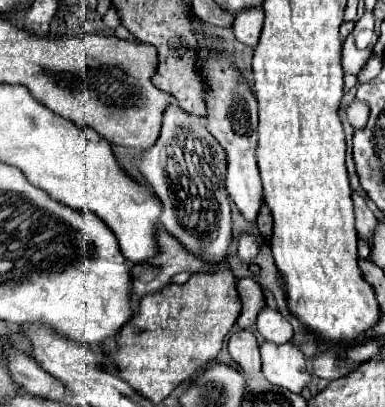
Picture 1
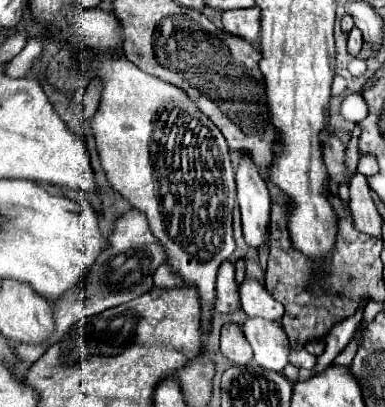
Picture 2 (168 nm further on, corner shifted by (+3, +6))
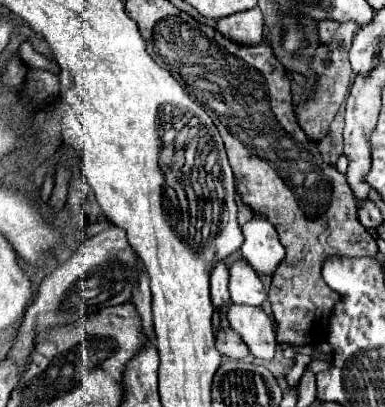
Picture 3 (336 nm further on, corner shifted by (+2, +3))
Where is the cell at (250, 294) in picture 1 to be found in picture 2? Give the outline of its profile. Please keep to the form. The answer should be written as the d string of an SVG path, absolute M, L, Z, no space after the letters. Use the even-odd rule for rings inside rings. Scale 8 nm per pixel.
M223 261L217 273L215 287L215 311L217 313L235 313L239 309L239 287L235 285L235 265Z

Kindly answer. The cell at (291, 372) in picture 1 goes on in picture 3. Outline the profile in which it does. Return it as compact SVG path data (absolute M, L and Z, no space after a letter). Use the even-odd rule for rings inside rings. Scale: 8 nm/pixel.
M230 304L228 306L228 322L234 332L242 336L242 340L248 344L252 356L258 362L270 362L274 360L278 342L276 342L276 330L272 320L262 308L252 308L244 304Z

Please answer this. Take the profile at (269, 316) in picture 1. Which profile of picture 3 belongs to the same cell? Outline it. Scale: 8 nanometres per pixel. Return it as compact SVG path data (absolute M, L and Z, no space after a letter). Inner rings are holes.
M244 260L234 262L230 266L230 296L234 304L250 304L262 306L268 298L258 272Z

